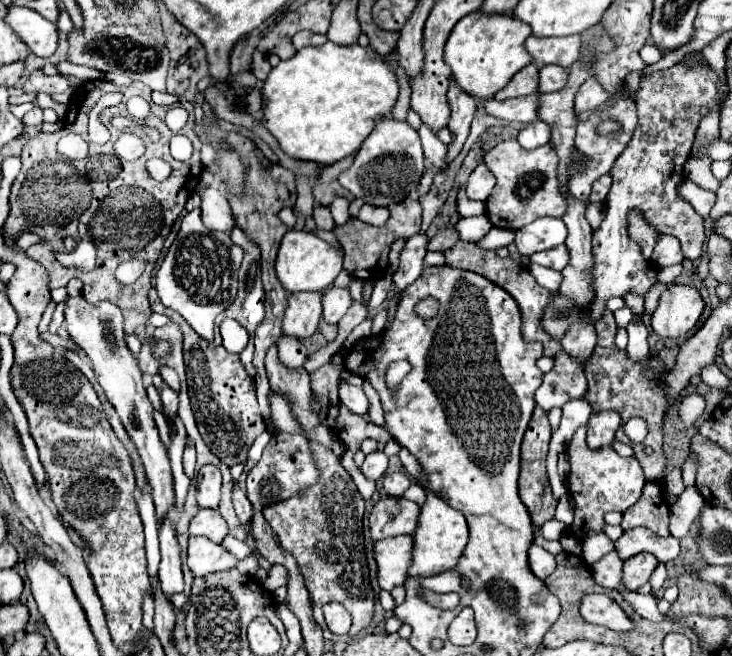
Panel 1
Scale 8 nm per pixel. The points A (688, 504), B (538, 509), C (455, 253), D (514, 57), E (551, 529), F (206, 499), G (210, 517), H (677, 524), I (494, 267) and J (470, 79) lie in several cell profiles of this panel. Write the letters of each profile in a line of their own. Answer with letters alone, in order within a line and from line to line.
A H
B
C I
D J
E
F
G

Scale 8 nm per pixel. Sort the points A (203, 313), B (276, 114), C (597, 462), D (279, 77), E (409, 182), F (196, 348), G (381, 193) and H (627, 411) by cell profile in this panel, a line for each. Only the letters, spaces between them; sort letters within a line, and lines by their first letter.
A
B D
C
E G
F
H

